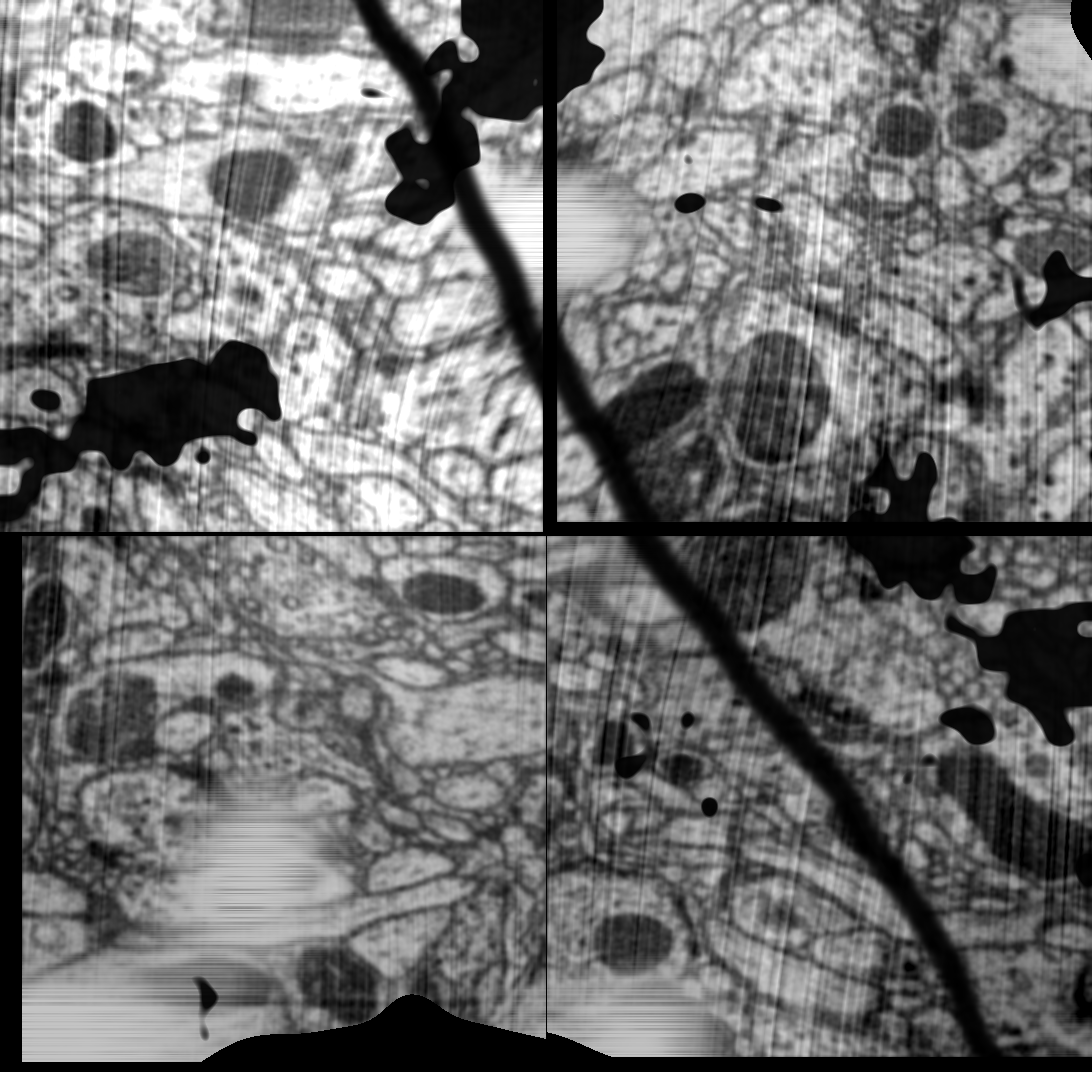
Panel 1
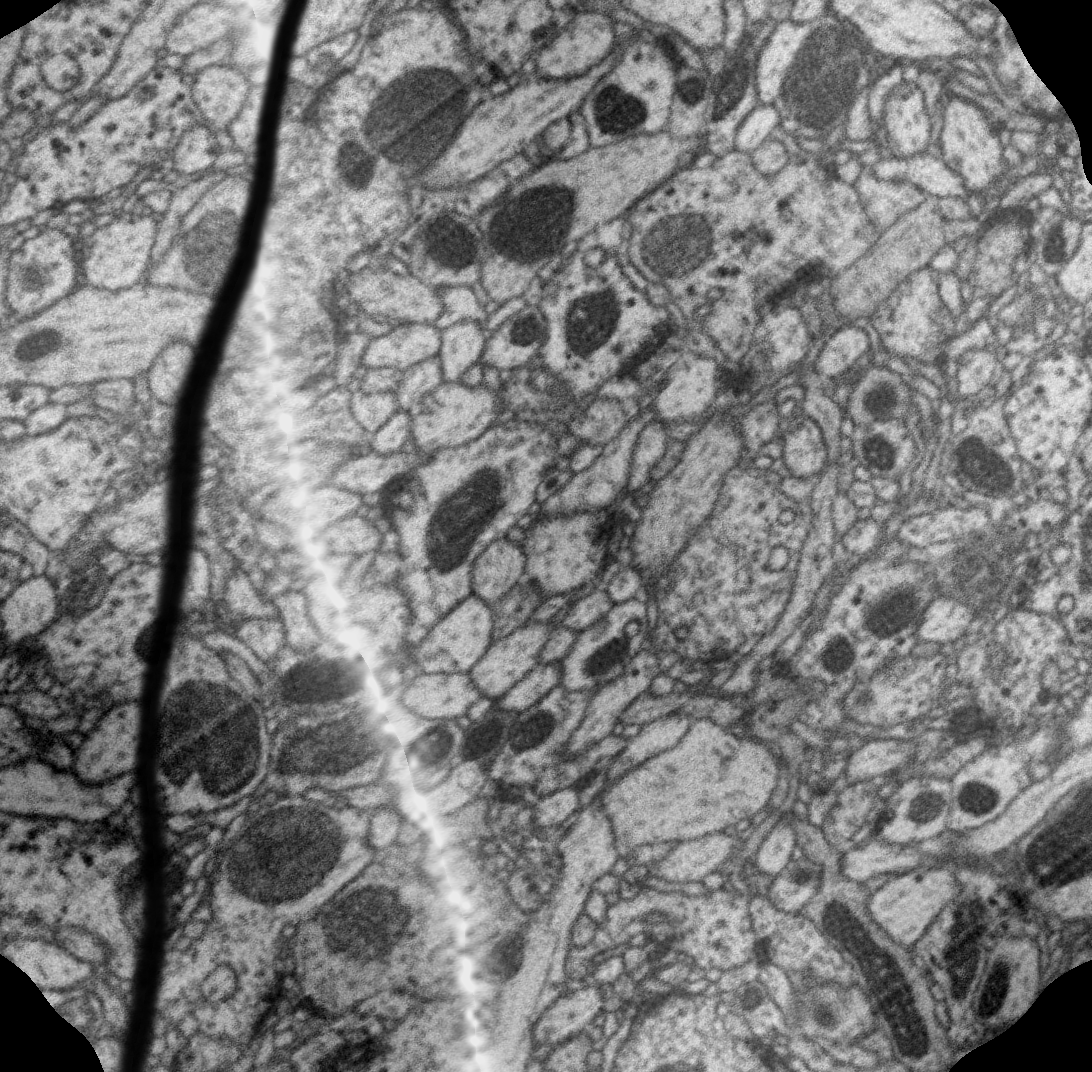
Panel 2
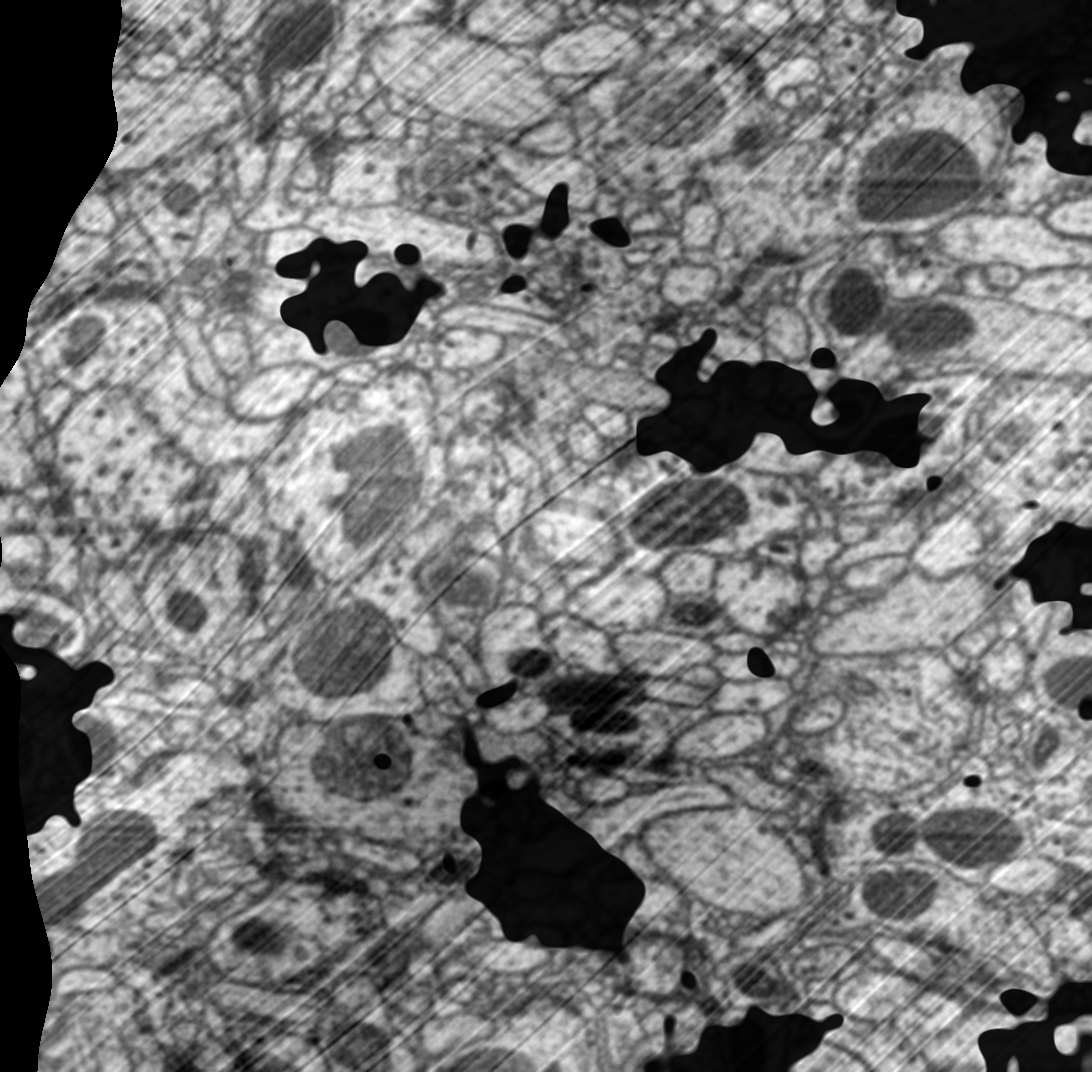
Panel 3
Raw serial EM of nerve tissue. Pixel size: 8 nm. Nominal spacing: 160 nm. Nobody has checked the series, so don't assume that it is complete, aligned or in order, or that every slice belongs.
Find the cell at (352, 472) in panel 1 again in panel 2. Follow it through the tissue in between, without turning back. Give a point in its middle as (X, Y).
(600, 486)

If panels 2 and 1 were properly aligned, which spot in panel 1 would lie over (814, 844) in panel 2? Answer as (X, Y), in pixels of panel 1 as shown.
(398, 835)

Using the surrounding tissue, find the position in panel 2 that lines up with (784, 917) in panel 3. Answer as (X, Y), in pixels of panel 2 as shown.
(793, 794)

